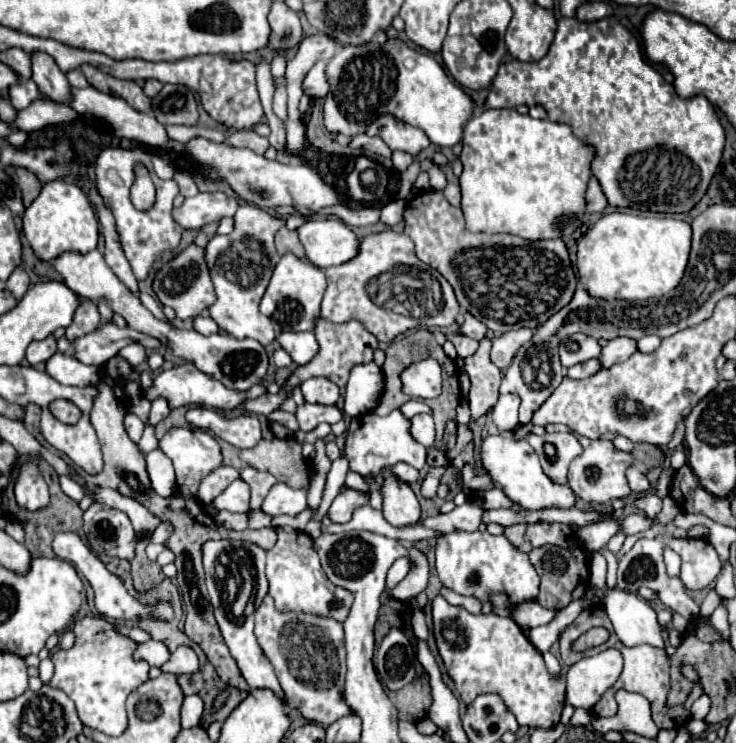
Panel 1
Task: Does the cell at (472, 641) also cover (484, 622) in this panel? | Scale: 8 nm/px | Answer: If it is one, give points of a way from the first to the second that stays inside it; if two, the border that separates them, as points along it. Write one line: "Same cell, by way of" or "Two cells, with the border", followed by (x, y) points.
Same cell, by way of (476, 631)

